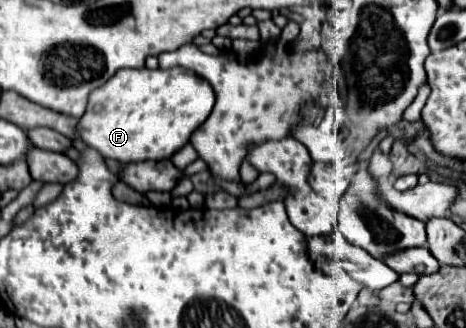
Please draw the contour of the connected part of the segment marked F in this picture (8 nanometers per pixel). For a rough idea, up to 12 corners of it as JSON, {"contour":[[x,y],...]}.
{"contour":[[182,67],[120,69],[76,133],[120,163],[170,159],[208,119]]}

